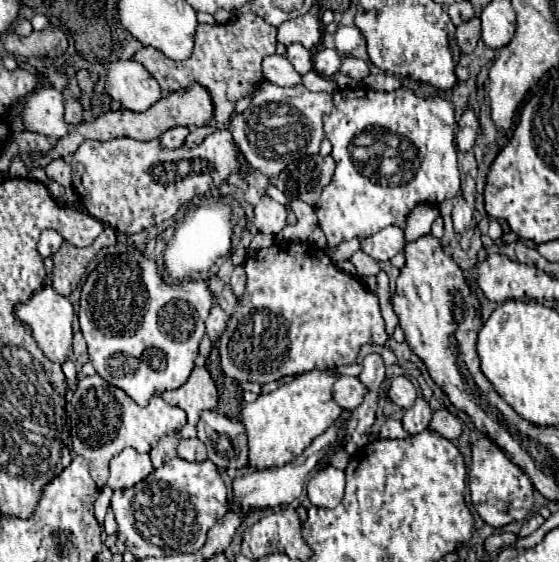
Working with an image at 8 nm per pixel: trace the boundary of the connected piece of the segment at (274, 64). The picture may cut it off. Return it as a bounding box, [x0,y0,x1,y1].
[263,55,301,87]

